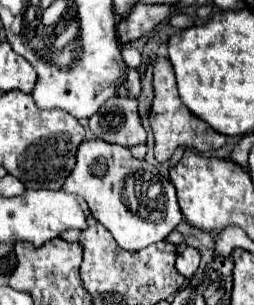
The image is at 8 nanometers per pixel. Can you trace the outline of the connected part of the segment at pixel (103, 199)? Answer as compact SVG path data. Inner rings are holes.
M93 139L79 147L77 165L67 177L63 191L81 195L87 201L91 215L111 231L121 249L139 251L151 243L163 241L183 221L175 189L165 191L165 187L173 185L157 167L135 159L127 147Z

